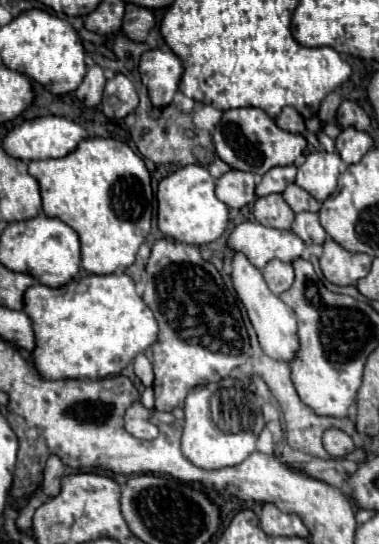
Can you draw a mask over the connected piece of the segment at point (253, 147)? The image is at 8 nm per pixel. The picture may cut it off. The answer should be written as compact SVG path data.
M256 107L224 111L218 129L220 129L224 141L230 145L230 149L236 155L236 159L230 159L228 163L234 169L250 171L254 175L264 175L272 167L292 165L294 159L298 159L302 155L302 151L306 149L306 139L302 135L282 131L262 109L256 109Z

